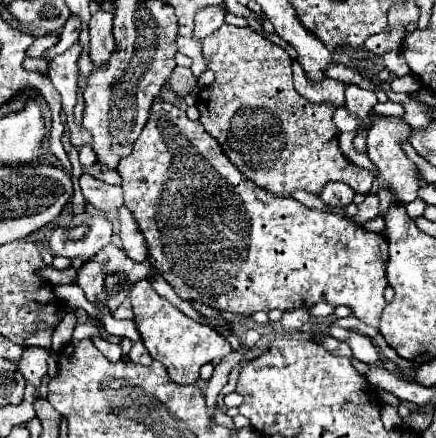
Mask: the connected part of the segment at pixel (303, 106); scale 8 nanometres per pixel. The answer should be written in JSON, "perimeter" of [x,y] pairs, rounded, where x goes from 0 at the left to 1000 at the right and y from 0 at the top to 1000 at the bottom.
{"perimeter":[[[518,53],[463,103],[495,180],[454,217],[459,281],[495,313],[560,404],[638,450],[665,450],[683,432],[734,441],[757,413],[784,413],[814,441],[849,438],[862,395],[803,372],[780,345],[780,304],[761,276],[771,244],[711,235],[683,217],[670,189],[670,135],[647,107],[610,94],[573,62],[550,66]]]}

